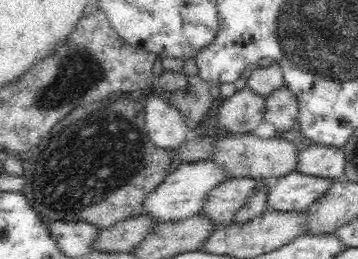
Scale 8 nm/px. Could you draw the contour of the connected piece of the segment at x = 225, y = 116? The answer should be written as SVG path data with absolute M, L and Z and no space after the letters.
M246 87L221 104L217 118L222 129L241 136L253 132L265 121L265 111L266 97Z

